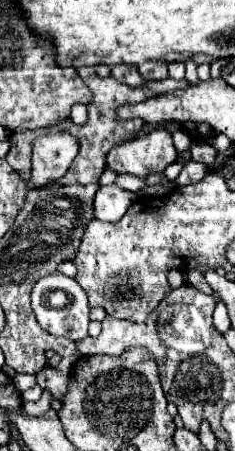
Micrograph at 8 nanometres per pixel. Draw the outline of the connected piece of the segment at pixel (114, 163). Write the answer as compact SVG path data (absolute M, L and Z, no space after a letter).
M152 129L146 135L128 139L108 153L108 167L116 173L132 173L146 177L150 173L164 171L170 163L174 163L178 151L172 145L170 131Z

